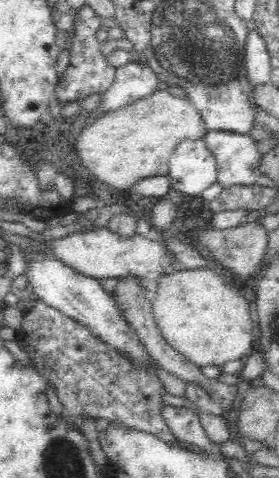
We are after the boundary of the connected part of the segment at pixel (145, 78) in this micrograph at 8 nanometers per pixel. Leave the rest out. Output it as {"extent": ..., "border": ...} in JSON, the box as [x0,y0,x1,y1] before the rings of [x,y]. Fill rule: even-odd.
{"extent":[94,61,158,117],"border":[[[146,61],[130,62],[115,70],[114,83],[104,92],[102,103],[94,116],[99,117],[108,110],[128,105],[140,97],[154,93],[158,89],[158,74]]]}

